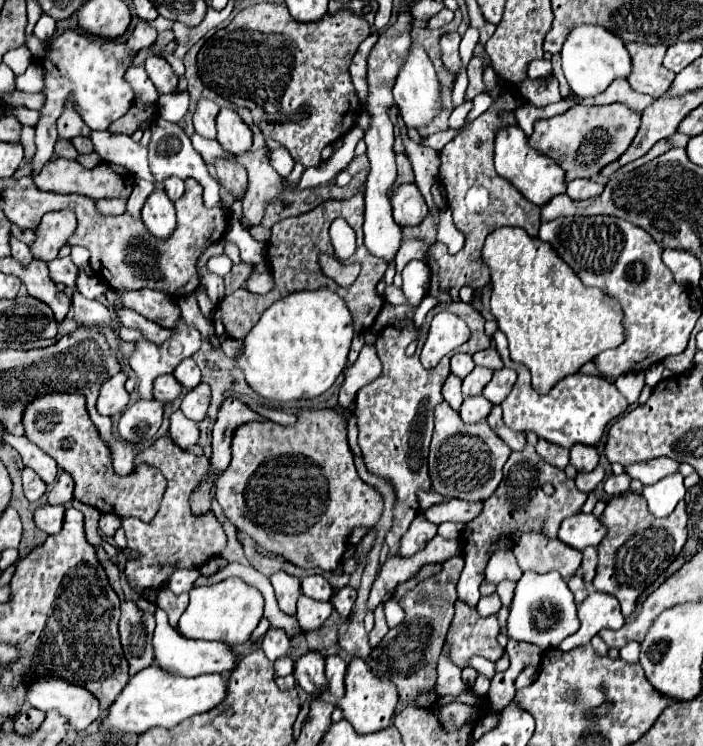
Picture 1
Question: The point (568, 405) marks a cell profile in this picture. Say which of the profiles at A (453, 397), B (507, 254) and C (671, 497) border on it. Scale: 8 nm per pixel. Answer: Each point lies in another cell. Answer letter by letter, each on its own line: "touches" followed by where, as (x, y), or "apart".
A: apart
B: touches (529, 369)
C: apart

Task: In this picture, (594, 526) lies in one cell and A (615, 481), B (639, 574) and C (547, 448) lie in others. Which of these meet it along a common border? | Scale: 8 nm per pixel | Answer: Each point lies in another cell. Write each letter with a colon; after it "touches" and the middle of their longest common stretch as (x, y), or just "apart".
A: apart
B: touches (606, 530)
C: apart

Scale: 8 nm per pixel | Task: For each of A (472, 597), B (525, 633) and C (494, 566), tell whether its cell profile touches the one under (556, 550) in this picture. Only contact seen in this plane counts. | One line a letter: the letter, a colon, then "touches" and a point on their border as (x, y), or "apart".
A: touches (533, 531)
B: touches (546, 572)
C: touches (517, 561)

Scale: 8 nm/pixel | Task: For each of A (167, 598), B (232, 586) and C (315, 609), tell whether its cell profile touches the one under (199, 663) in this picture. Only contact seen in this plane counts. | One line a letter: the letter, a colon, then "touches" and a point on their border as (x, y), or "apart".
A: touches (167, 617)
B: touches (206, 639)
C: apart

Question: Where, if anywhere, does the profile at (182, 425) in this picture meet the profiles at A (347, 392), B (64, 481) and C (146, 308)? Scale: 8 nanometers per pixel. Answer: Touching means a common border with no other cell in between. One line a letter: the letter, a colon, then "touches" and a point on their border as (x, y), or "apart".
A: apart
B: apart
C: apart

